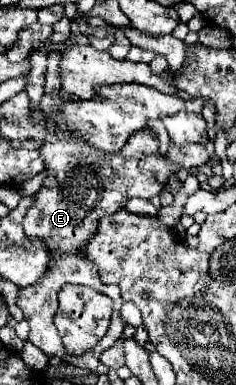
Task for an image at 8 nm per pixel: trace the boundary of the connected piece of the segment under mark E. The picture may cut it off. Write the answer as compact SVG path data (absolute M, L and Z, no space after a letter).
M144 127L142 133L134 133L118 153L98 153L98 149L90 149L88 145L82 145L82 141L46 141L46 145L42 147L42 157L46 161L48 177L44 179L40 191L34 195L34 203L28 207L22 227L26 237L40 239L46 243L48 251L52 253L52 261L42 281L18 291L18 307L24 311L24 319L30 325L28 339L38 349L42 349L48 357L60 355L70 363L78 363L78 367L96 369L96 365L100 363L98 357L102 355L102 351L112 347L124 331L124 321L120 317L120 307L124 301L116 299L112 325L108 333L100 339L100 343L82 357L70 357L62 353L66 349L62 345L58 329L52 323L54 313L58 309L58 297L56 297L58 291L66 283L88 285L102 291L98 267L84 253L86 243L96 235L98 221L104 215L112 215L120 211L128 203L128 191L130 191L130 199L132 197L150 199L160 193L160 185L162 189L166 187L168 177L172 173L180 169L188 171L192 167L208 163L208 153L202 143L192 143L184 147L176 147L174 143L170 143L168 151L162 155L156 133L150 127Z

